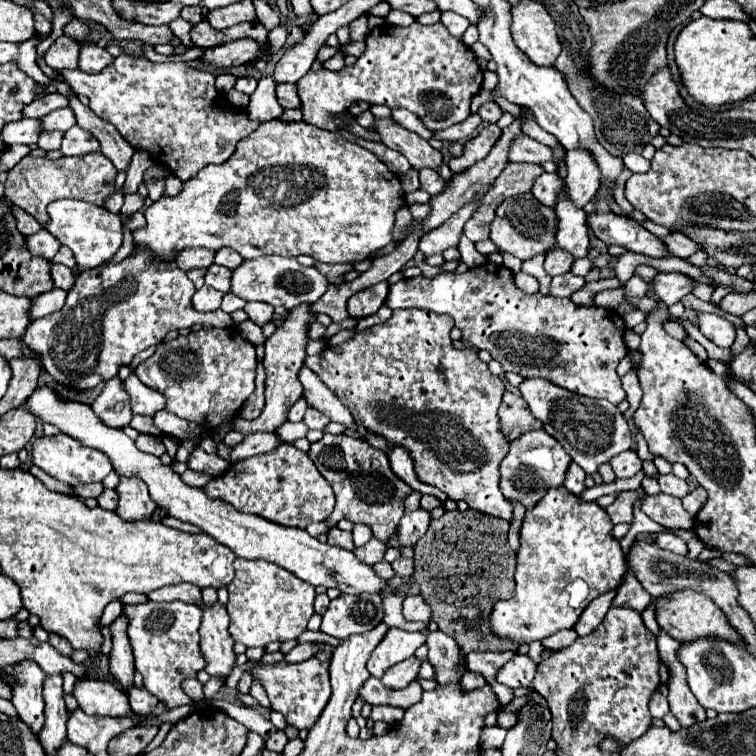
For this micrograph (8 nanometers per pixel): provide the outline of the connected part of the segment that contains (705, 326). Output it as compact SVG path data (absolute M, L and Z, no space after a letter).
M698 314L698 328L720 348L730 348L734 344L734 324L730 324L726 318L718 314Z

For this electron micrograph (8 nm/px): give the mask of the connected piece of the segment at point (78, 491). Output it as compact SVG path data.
M90 482L90 484L72 486L72 490L74 490L74 494L76 494L78 498L96 498L96 496L104 490L104 486L102 486L100 482Z

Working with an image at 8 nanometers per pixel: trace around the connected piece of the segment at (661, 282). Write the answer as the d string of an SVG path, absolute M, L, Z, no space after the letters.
M660 272L654 278L652 288L654 288L656 296L662 302L666 302L666 306L676 304L682 296L686 296L686 294L690 294L694 290L688 276L684 276L684 274L664 274L664 272Z

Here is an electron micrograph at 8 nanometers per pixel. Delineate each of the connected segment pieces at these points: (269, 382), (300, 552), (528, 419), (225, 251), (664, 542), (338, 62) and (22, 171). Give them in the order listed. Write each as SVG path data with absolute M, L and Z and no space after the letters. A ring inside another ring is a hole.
M302 304L294 308L282 328L278 328L268 340L266 340L266 354L264 354L264 370L266 370L266 382L264 382L264 394L266 394L266 406L264 412L255 420L246 420L238 417L234 421L233 429L247 436L248 434L260 432L260 426L266 430L272 430L286 422L286 414L290 406L302 398L302 386L298 380L298 372L304 366L304 346L308 342L308 322L314 320L314 314L308 312L308 304Z
M42 386L42 388L34 390L34 394L26 400L24 406L26 406L28 412L32 412L38 418L42 418L44 422L58 426L64 434L84 442L90 448L96 448L96 450L102 450L104 454L108 454L116 474L120 474L120 476L138 476L140 480L144 480L148 490L150 490L152 500L158 506L166 508L170 516L174 516L174 518L178 518L182 522L196 524L208 536L212 536L220 544L228 546L236 556L250 558L250 560L262 558L262 560L274 562L274 564L286 568L288 572L296 574L300 580L304 580L304 582L308 582L312 586L338 588L344 594L362 594L362 592L382 594L382 592L388 590L388 580L380 578L372 570L372 566L360 562L352 552L348 552L344 548L338 548L338 546L322 544L316 538L312 538L306 530L286 528L286 526L268 522L266 518L238 512L236 508L228 506L226 502L210 500L204 494L202 488L192 488L192 486L184 484L180 480L180 476L176 472L172 472L170 466L164 466L160 462L160 458L140 452L134 446L134 440L130 440L122 430L106 426L94 414L94 410L90 406L62 400L50 386Z
M512 392L504 394L498 416L500 416L502 430L510 440L514 440L514 438L518 438L518 436L522 436L530 430L540 430L542 428L542 422L532 416L526 402Z
M222 248L222 250L218 250L218 252L216 252L216 258L214 258L216 264L226 266L226 268L230 268L230 270L234 270L236 266L240 266L242 260L244 260L244 258L242 258L238 252L230 250L230 248Z
M660 532L660 534L656 536L656 544L658 544L660 548L666 548L666 550L674 552L674 554L682 554L682 556L688 554L686 542L684 542L680 536L670 534L670 532Z
M338 50L332 58L328 58L326 62L324 62L324 68L326 70L332 70L332 72L336 72L336 70L342 70L344 68L344 52L342 50Z
M88 154L82 158L34 158L24 156L10 172L4 182L4 196L34 216L42 226L48 222L46 206L60 198L76 198L84 202L92 202L96 206L104 206L106 198L114 192L116 168L104 154Z

